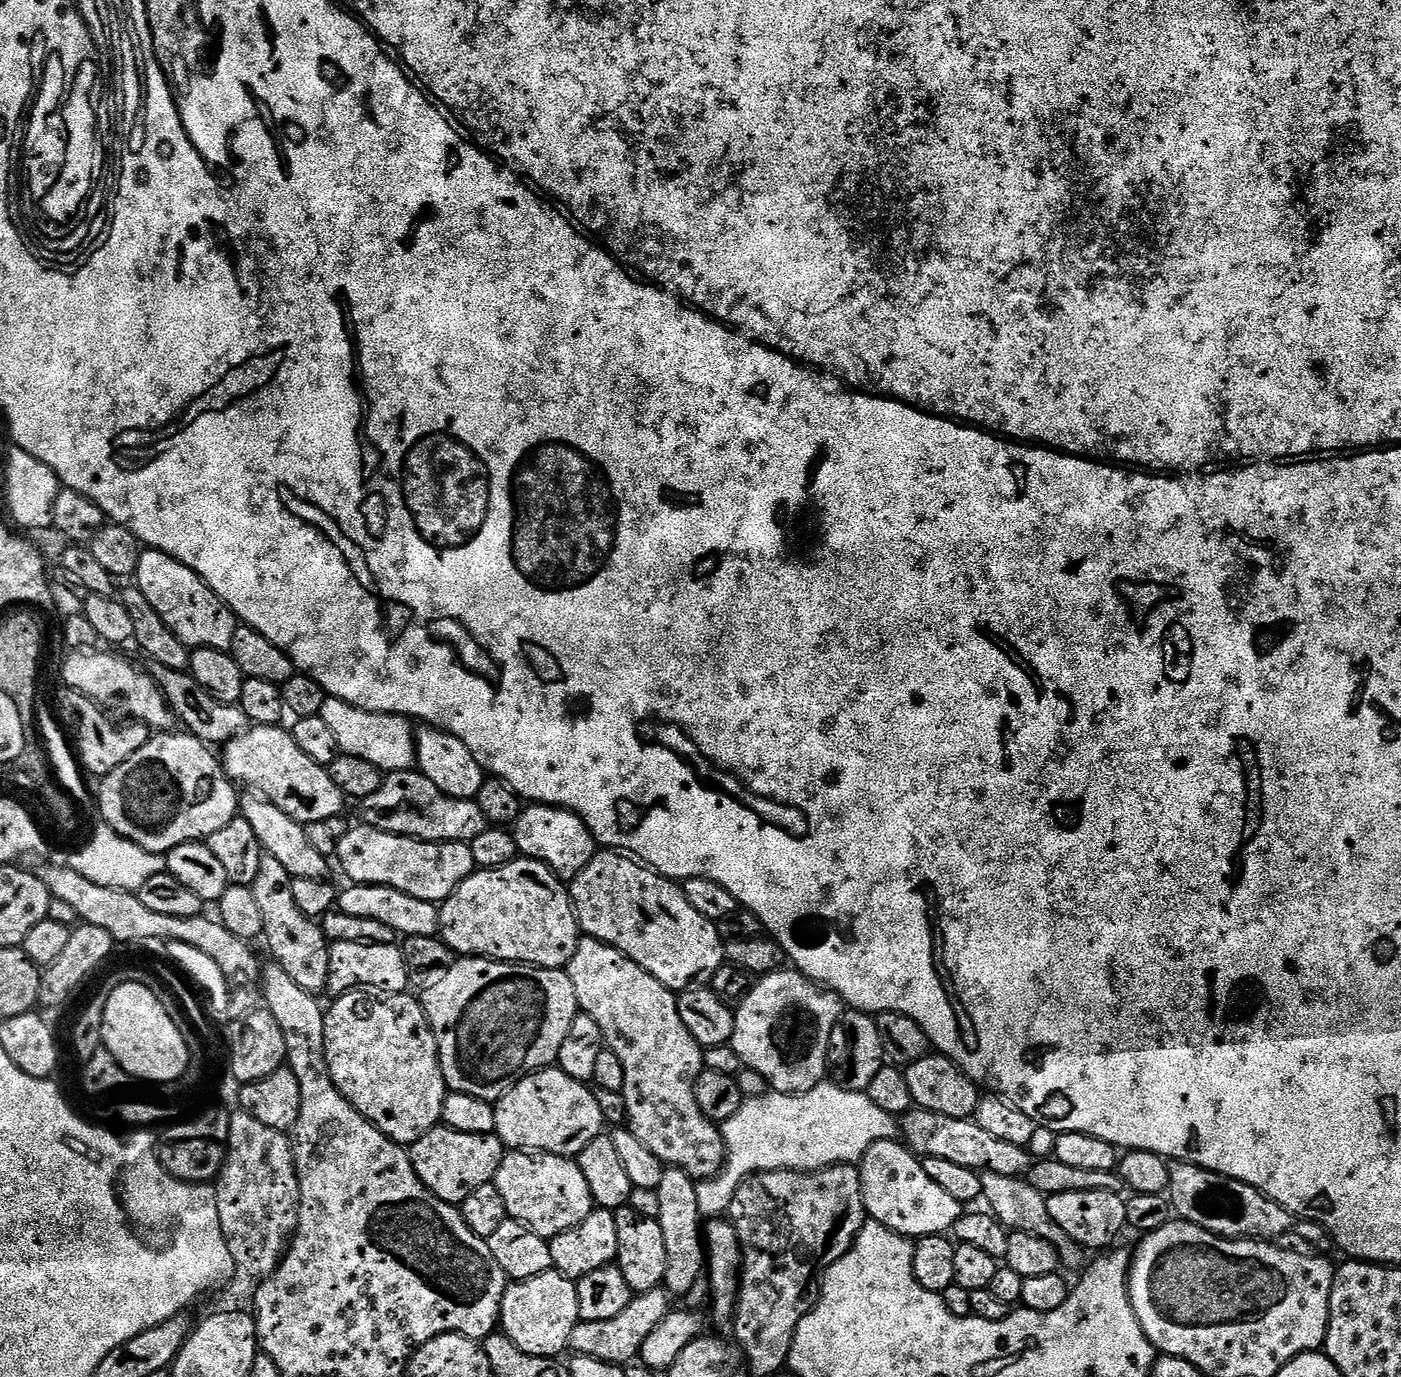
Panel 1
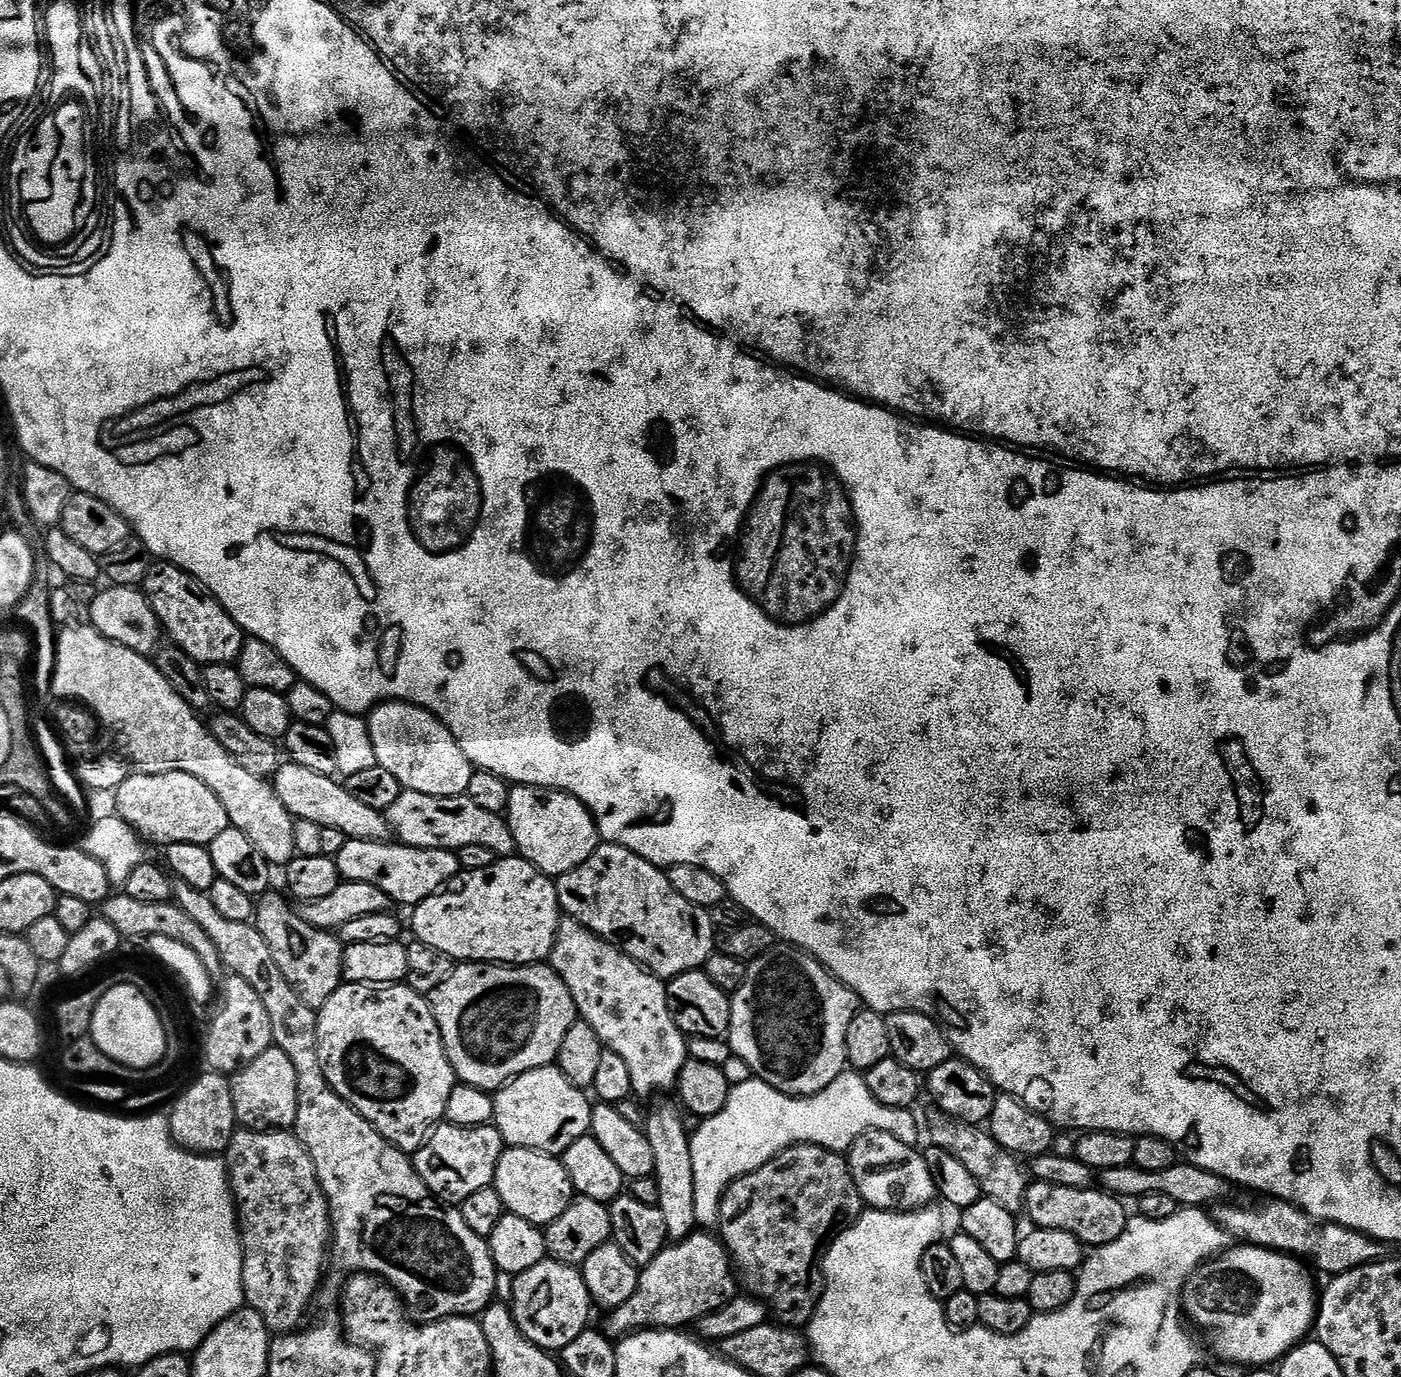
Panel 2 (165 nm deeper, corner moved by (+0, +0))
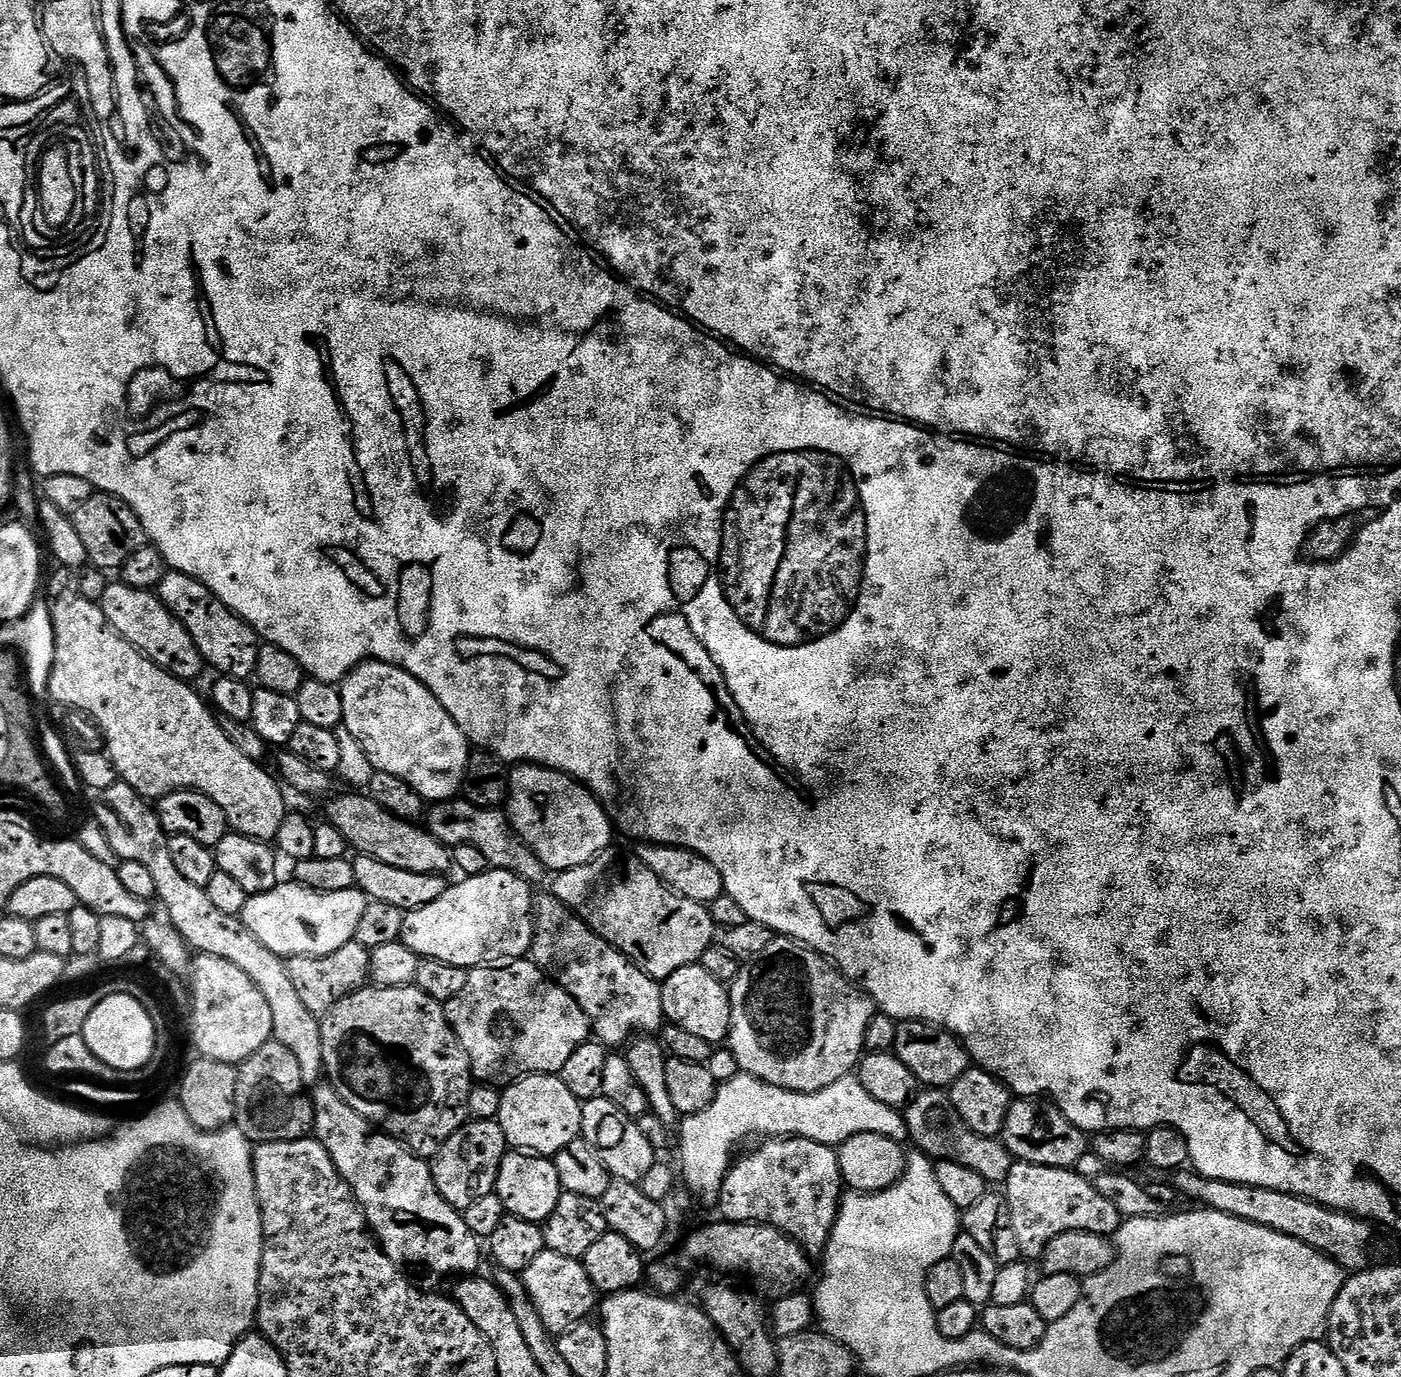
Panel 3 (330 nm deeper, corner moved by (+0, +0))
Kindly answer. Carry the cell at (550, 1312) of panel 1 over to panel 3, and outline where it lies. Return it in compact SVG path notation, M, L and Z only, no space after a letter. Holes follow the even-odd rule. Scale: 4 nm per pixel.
M546 1250L538 1254L534 1262L530 1262L530 1266L522 1275L534 1306L538 1306L538 1314L542 1314L542 1322L546 1322L553 1334L562 1333L572 1324L593 1315L592 1307L596 1304L598 1293L590 1282L590 1274L586 1274L580 1260L566 1258L562 1254Z

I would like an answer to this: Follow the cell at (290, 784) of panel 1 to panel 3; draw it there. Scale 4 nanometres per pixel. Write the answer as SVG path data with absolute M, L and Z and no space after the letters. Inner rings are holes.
M333 795L327 801L326 820L345 836L349 846L357 848L355 851L359 855L373 856L375 860L386 862L386 866L398 866L398 870L410 870L414 874L444 874L447 868L453 867L451 851L442 842L438 842L436 836L429 834L427 827L391 816L367 795L352 795L356 796Z

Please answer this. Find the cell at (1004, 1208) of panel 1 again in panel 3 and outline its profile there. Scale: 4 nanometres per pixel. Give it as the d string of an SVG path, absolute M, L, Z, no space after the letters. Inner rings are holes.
M928 1088L927 1090L917 1091L916 1095L908 1101L902 1112L904 1126L907 1135L912 1135L912 1140L925 1152L926 1155L932 1156L933 1161L937 1160L956 1160L962 1166L970 1166L970 1170L978 1170L982 1178L988 1181L989 1185L1000 1186L1007 1181L1010 1170L1014 1163L1014 1158L1008 1153L1008 1148L999 1139L991 1136L983 1136L972 1129L966 1121L954 1110L951 1095L947 1091L939 1088Z

